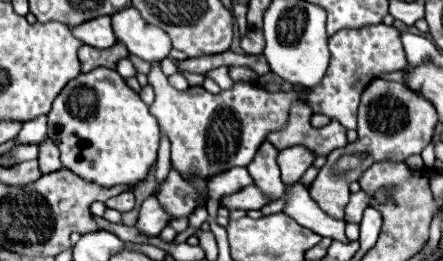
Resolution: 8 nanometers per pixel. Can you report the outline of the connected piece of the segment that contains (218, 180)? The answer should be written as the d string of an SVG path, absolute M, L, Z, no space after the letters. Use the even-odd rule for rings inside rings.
M230 168L224 170L220 174L214 174L208 178L208 192L210 192L210 216L216 218L216 210L218 210L218 200L224 194L232 194L238 192L240 188L252 184L252 176L248 174L246 168Z

